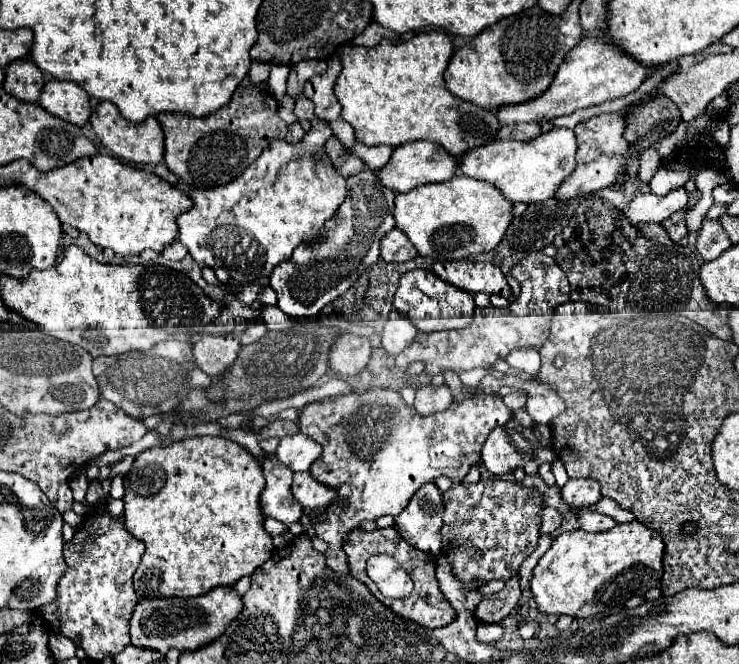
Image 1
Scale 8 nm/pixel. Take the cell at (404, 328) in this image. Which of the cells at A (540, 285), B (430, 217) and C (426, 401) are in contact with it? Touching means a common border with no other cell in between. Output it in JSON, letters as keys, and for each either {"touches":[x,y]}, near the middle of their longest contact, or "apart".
{"A":{"touches":[409,345]},"B":"apart","C":"apart"}

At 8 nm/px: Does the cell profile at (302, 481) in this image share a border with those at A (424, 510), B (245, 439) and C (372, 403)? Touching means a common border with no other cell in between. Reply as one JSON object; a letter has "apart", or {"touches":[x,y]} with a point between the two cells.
{"A":"apart","B":"apart","C":{"touches":[324,485]}}

